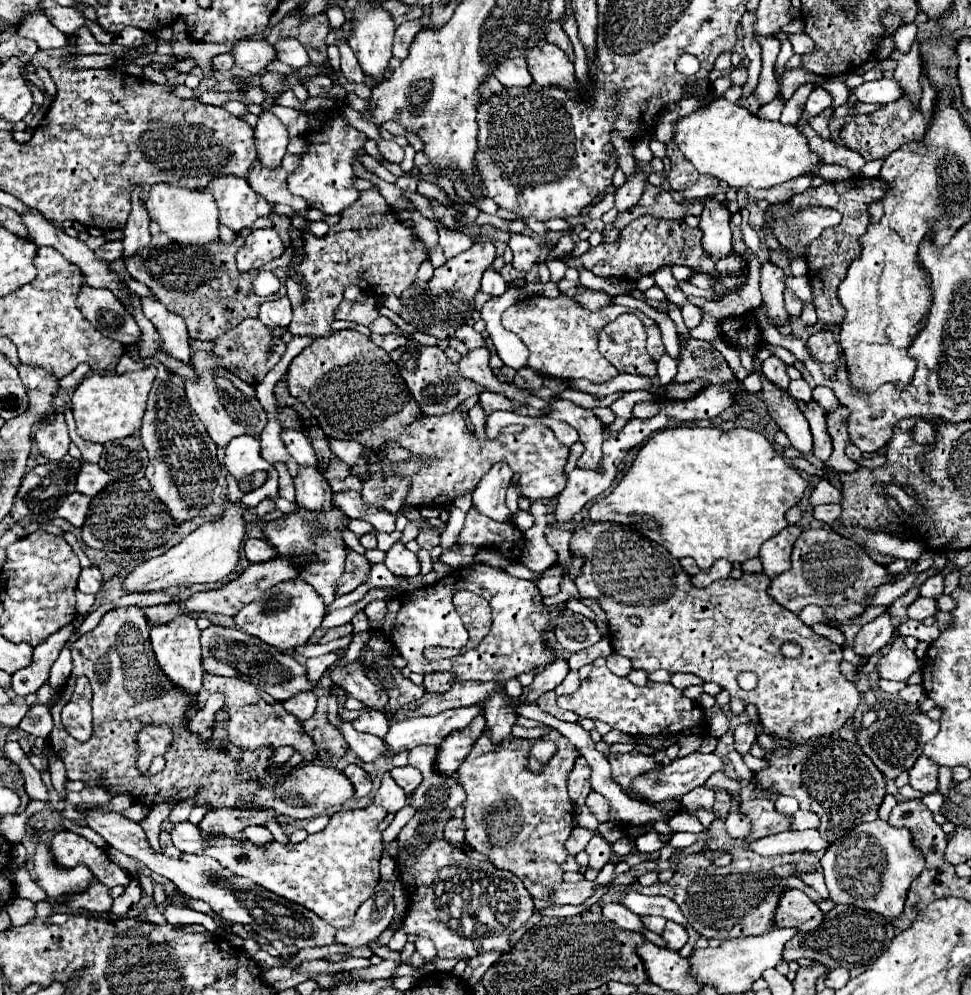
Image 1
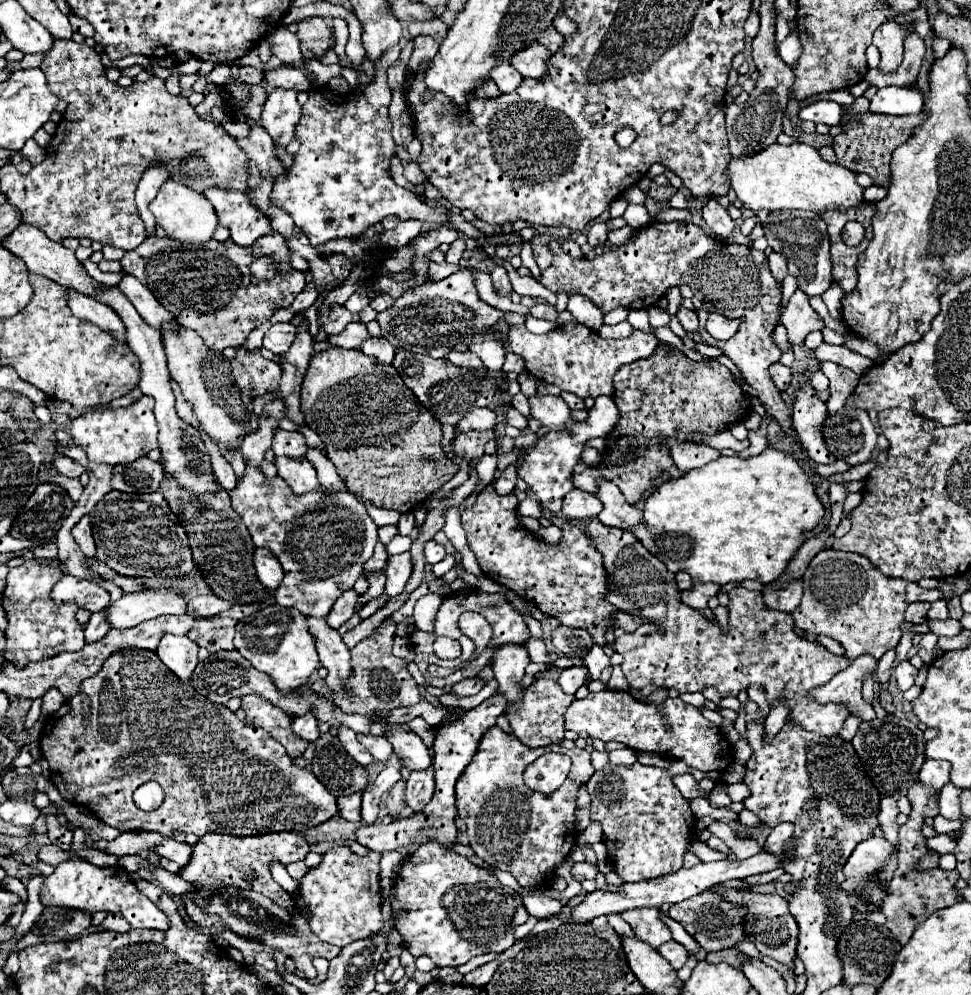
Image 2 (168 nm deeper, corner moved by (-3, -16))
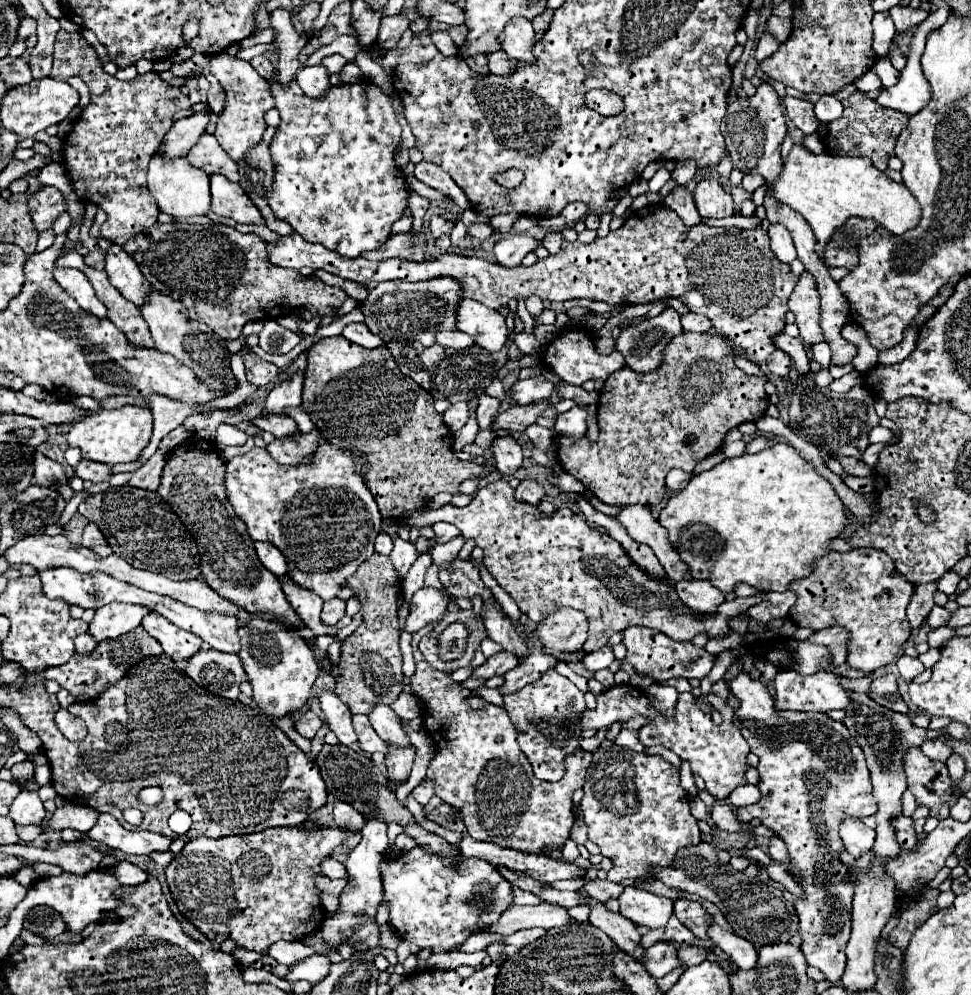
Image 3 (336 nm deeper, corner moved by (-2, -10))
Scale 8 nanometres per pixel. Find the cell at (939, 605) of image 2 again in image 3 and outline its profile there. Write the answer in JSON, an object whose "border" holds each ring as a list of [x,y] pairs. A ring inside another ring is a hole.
{"border":[[[934,606],[930,616],[928,616],[928,626],[930,628],[940,628],[940,626],[946,626],[950,620],[950,612],[942,606]]]}

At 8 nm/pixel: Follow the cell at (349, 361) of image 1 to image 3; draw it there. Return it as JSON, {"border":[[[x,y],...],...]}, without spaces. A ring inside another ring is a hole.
{"border":[[[342,336],[316,342],[308,350],[302,408],[332,446],[364,452],[366,464],[360,470],[388,520],[428,506],[438,492],[460,494],[464,480],[480,480],[496,470],[492,464],[478,466],[454,456],[452,432],[434,410],[434,398],[400,372],[386,346],[368,350]]]}

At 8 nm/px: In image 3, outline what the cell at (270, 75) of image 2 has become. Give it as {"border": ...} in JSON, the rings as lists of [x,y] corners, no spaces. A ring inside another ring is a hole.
{"border":[[[322,64],[300,68],[296,80],[298,80],[298,86],[302,88],[302,92],[308,98],[314,98],[314,100],[324,98],[328,94],[328,90],[332,88],[330,74],[328,74],[328,70]]]}

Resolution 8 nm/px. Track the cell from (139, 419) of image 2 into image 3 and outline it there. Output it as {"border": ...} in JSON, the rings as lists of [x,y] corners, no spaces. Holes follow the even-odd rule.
{"border":[[[124,406],[120,410],[98,410],[90,418],[82,418],[72,424],[68,432],[68,444],[78,446],[82,450],[84,460],[118,464],[118,462],[134,462],[146,448],[152,436],[152,412],[148,408]]]}

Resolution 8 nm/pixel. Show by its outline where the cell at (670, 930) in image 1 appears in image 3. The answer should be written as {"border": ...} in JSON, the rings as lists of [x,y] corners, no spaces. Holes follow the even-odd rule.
{"border":[[[656,942],[642,954],[642,966],[652,978],[662,978],[680,966],[676,948],[672,942]]]}

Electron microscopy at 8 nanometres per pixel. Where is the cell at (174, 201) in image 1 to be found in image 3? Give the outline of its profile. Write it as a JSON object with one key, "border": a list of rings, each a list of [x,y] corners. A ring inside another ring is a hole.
{"border":[[[158,148],[150,160],[150,170],[148,170],[148,190],[154,196],[158,208],[170,216],[200,216],[210,210],[210,176],[196,168],[190,166],[186,158],[176,158],[170,162],[164,162],[160,156]]]}

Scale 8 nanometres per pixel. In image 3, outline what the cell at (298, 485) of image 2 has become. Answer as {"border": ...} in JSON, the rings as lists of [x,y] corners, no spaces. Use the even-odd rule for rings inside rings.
{"border":[[[308,432],[308,434],[294,434],[294,436],[286,436],[286,438],[276,438],[268,444],[268,452],[272,454],[272,458],[280,464],[298,464],[306,454],[312,454],[320,442],[320,432]]]}

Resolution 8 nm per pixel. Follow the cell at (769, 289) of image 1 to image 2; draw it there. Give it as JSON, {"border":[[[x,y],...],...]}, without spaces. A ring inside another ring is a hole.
{"border":[[[773,252],[767,260],[769,260],[769,268],[771,268],[773,278],[779,280],[779,284],[781,284],[785,280],[785,276],[787,276],[787,260],[785,260],[785,256]]]}

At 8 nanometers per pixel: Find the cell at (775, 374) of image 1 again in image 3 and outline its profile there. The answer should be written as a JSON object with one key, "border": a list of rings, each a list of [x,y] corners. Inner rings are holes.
{"border":[[[774,350],[774,352],[770,354],[770,358],[766,360],[766,366],[768,366],[768,370],[770,370],[772,374],[778,374],[778,376],[786,378],[786,376],[790,374],[792,360],[790,360],[790,356],[788,356],[786,352],[782,352],[782,350]]]}

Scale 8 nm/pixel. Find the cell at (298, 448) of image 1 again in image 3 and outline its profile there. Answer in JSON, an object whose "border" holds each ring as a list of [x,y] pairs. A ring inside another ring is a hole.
{"border":[[[258,414],[252,420],[254,426],[258,426],[260,430],[272,432],[276,438],[284,438],[284,436],[292,436],[298,432],[296,422],[290,416],[284,414]]]}

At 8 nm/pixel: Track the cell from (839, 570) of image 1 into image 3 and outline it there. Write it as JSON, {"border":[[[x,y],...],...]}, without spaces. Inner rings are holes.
{"border":[[[860,548],[860,550],[850,550],[850,552],[846,552],[846,554],[842,554],[842,552],[830,552],[826,558],[822,558],[822,562],[818,562],[818,566],[814,566],[814,574],[810,574],[810,578],[802,578],[802,580],[798,580],[798,582],[792,582],[792,584],[790,584],[790,590],[796,594],[796,604],[790,608],[790,620],[792,620],[796,626],[806,626],[806,628],[812,628],[812,630],[824,630],[824,628],[836,626],[836,624],[842,626],[842,628],[846,628],[846,630],[850,630],[850,654],[848,654],[846,662],[848,662],[850,666],[862,670],[862,672],[874,672],[874,670],[878,670],[878,668],[882,668],[882,666],[894,662],[896,656],[898,656],[898,650],[902,648],[902,644],[904,644],[904,642],[910,638],[910,634],[912,634],[910,622],[908,622],[908,618],[906,618],[906,606],[908,606],[910,596],[912,596],[912,592],[914,592],[914,584],[910,584],[910,582],[896,570],[892,558],[890,558],[886,552],[882,552],[882,550]]]}

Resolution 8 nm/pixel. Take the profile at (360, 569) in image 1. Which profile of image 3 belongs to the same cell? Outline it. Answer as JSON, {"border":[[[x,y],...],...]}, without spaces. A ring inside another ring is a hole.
{"border":[[[332,598],[332,600],[326,600],[324,602],[324,608],[322,608],[322,622],[328,624],[328,626],[334,626],[340,618],[344,616],[344,602],[338,600],[338,598]]]}

